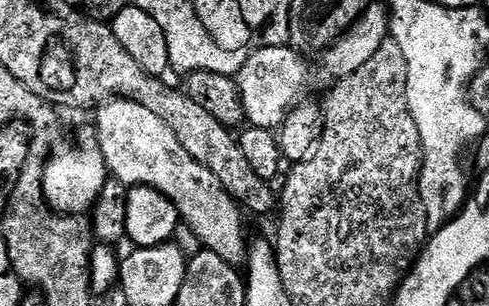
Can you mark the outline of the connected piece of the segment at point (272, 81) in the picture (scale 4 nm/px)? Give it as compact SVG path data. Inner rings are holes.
M256 45L237 73L239 95L243 101L246 121L253 126L275 128L282 123L288 110L296 103L307 82L307 62L291 46Z

